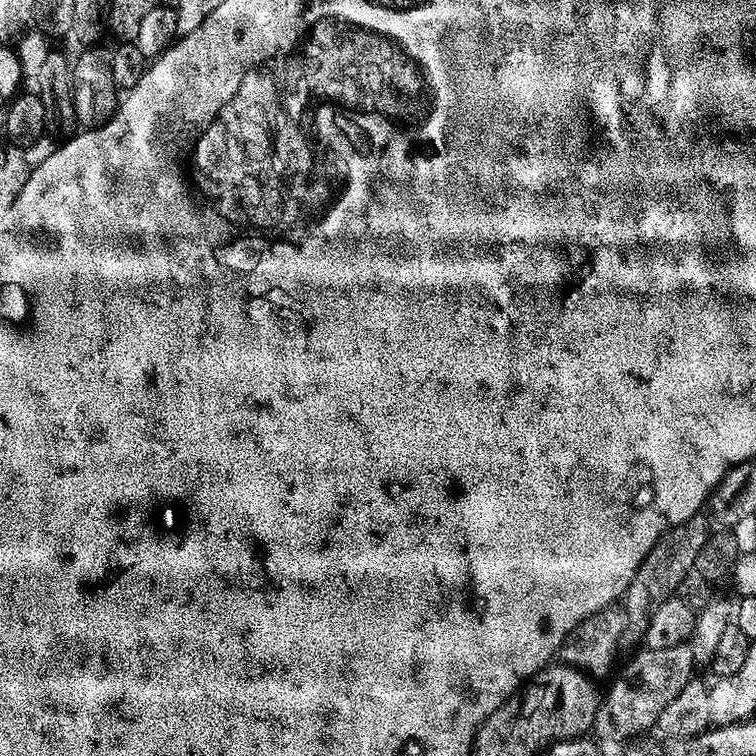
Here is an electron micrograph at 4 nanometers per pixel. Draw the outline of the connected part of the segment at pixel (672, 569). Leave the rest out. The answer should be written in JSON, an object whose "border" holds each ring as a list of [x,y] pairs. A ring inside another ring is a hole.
{"border":[[[697,514],[663,532],[657,537],[655,544],[644,555],[644,560],[635,568],[629,577],[622,593],[624,608],[632,616],[647,617],[656,605],[665,597],[671,597],[679,584],[694,569],[694,558],[710,535],[708,520],[704,514]]]}

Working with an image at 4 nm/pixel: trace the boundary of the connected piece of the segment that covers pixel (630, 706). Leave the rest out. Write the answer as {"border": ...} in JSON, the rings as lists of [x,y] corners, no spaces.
{"border":[[[687,643],[664,649],[645,647],[641,651],[616,677],[611,677],[613,680],[608,693],[594,708],[591,731],[612,744],[640,736],[647,728],[651,729],[666,702],[670,702],[694,676],[694,661]]]}

